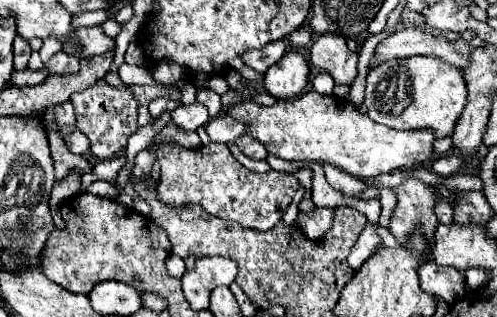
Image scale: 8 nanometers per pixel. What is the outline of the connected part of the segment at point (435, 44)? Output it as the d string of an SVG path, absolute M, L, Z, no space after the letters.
M403 28L399 32L393 32L375 48L377 64L383 64L393 58L411 58L411 56L435 56L457 68L465 66L465 62L469 60L467 56L459 56L449 40L423 34L419 28Z

